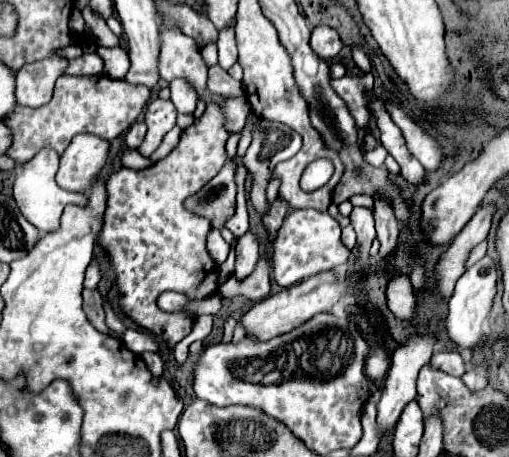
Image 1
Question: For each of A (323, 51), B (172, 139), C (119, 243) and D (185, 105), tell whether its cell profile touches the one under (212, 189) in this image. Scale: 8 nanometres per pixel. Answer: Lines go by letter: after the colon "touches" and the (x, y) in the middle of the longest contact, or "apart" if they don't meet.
A: apart
B: apart
C: touches (197, 192)
D: apart

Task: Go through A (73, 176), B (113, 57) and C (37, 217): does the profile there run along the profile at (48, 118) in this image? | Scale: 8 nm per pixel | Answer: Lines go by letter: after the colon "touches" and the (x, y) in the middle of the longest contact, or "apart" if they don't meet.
A: touches (84, 133)
B: touches (113, 78)
C: touches (41, 150)

